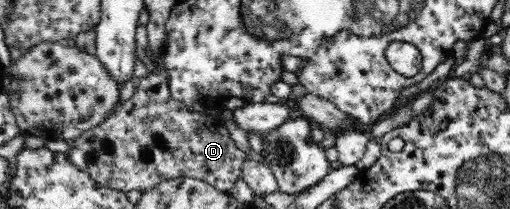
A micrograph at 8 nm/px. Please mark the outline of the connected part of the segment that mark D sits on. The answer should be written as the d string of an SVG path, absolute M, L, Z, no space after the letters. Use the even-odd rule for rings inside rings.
M157 66L157 73L148 72L146 76L132 81L135 88L132 98L123 102L104 122L74 139L72 148L65 152L67 159L78 170L87 172L98 185L125 193L148 190L160 182L178 177L204 180L219 191L230 192L240 177L240 168L247 160L247 153L236 146L224 122L211 115L194 114L189 111L189 105L175 100L169 90L170 79L160 66Z

